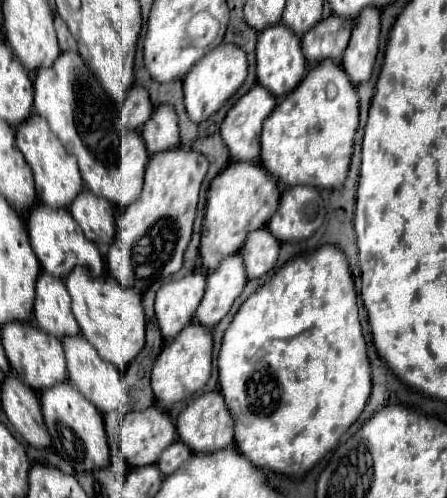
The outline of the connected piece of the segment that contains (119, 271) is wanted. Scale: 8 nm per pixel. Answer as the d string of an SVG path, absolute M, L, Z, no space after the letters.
M174 148L174 152L162 152L162 156L152 156L152 160L146 166L144 188L138 200L130 204L116 218L116 238L106 254L108 272L122 288L132 288L138 294L144 294L144 290L148 290L154 282L162 278L170 278L182 268L184 252L192 236L192 224L194 224L196 204L198 204L198 190L206 176L206 170L208 170L208 160L190 148Z

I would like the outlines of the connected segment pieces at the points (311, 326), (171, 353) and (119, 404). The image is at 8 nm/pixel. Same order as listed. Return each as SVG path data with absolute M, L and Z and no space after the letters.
M322 246L308 256L292 258L238 310L224 332L218 354L220 392L234 418L234 442L256 468L278 474L312 470L342 434L358 420L372 392L370 362L362 336L354 280L338 246Z
M188 324L172 342L164 346L152 368L152 390L158 406L170 410L176 402L194 396L198 390L206 386L212 374L212 348L212 334L202 332L198 324Z
M66 336L62 340L64 352L66 352L66 362L68 362L68 380L72 386L76 386L76 390L90 400L98 412L106 414L106 412L124 412L128 406L128 388L124 386L120 372L116 370L114 364L102 360L96 352L96 348L82 336Z

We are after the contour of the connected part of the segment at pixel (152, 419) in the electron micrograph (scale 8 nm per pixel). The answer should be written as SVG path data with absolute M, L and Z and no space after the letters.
M150 406L142 412L126 414L120 428L120 454L132 466L156 464L162 450L176 440L176 428L166 412Z

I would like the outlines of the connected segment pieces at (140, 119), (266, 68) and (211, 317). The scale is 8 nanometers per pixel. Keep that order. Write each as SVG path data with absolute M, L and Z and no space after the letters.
M134 84L128 92L128 98L120 110L120 120L126 130L142 130L142 126L148 122L154 106L150 102L148 92Z
M274 24L258 34L258 48L256 48L256 78L258 84L264 86L272 96L280 98L292 92L306 74L306 58L302 56L300 38L290 32L284 24Z
M228 256L218 270L206 278L206 294L196 310L196 322L212 330L232 308L234 300L242 294L248 278L242 256Z

